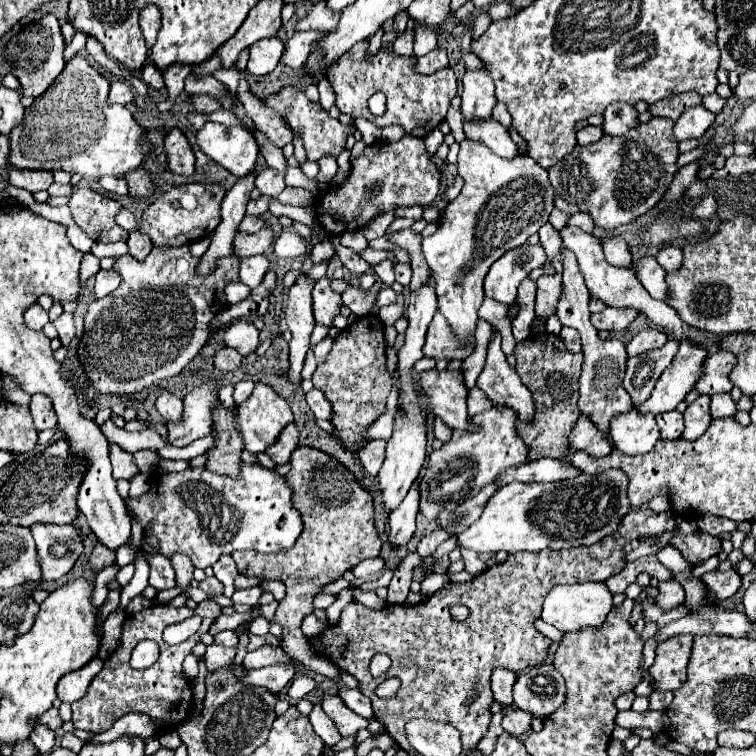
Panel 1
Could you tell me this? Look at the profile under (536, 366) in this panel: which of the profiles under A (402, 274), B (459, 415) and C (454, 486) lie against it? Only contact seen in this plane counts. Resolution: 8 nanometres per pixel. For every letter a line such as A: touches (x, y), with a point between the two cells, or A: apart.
A: apart
B: apart
C: touches (522, 440)

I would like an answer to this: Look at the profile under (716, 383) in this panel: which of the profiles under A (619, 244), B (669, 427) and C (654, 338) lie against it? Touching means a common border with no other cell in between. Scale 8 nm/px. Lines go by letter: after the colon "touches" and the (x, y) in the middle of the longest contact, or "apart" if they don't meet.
A: apart
B: apart
C: apart

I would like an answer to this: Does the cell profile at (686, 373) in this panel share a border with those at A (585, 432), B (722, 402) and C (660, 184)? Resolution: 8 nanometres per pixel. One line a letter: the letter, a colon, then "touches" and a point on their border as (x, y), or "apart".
A: apart
B: apart
C: apart

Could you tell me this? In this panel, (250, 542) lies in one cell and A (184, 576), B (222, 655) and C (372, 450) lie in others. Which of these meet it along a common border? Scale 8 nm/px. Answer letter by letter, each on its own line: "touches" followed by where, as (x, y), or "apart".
A: touches (187, 558)
B: apart
C: apart

